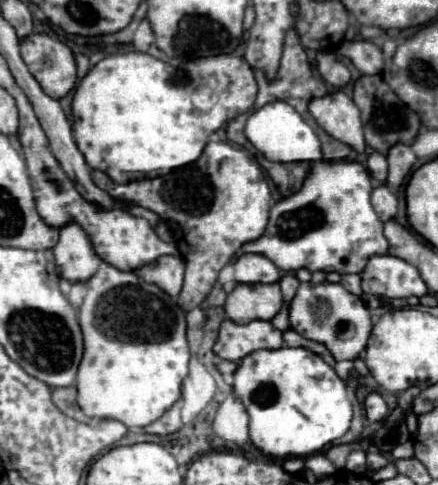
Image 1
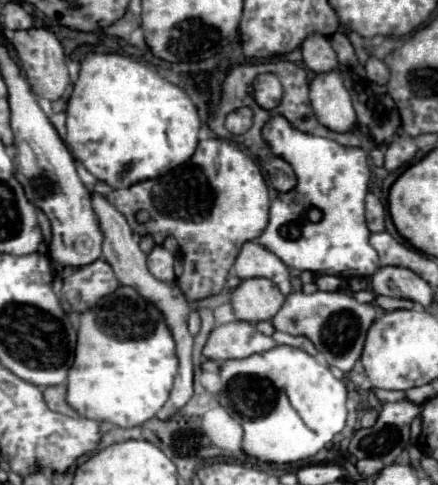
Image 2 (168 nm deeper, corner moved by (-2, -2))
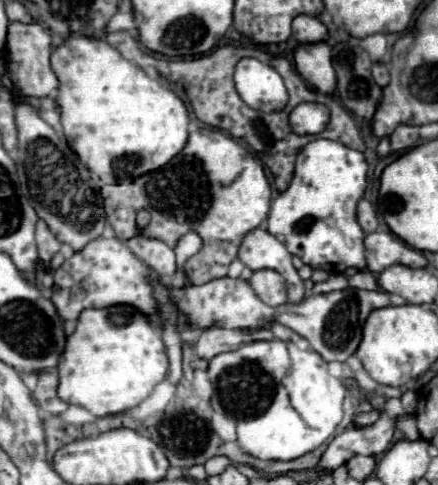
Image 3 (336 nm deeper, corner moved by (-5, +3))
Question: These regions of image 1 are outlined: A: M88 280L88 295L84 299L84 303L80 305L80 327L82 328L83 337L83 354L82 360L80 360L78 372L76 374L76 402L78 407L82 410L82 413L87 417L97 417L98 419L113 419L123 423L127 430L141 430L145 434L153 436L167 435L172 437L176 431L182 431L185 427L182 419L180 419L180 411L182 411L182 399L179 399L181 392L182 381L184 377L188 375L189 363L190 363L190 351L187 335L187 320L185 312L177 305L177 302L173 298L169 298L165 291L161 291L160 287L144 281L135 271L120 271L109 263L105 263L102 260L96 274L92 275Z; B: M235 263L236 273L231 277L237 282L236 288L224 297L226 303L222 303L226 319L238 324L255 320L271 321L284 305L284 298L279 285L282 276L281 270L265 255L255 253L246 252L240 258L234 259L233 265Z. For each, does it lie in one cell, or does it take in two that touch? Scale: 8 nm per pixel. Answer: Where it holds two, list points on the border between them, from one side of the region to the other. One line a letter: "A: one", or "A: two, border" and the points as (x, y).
A: two, border (178, 398), (169, 408), (141, 430)
B: two, border (278, 282), (240, 282), (237, 284)

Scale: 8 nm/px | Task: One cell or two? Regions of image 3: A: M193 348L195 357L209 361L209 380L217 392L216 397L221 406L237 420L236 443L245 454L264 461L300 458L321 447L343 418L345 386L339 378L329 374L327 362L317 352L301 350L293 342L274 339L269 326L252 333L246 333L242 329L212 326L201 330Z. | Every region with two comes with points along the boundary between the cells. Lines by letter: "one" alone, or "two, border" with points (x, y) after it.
A: two, border (273, 339), (243, 342), (232, 350), (217, 353), (209, 361)

